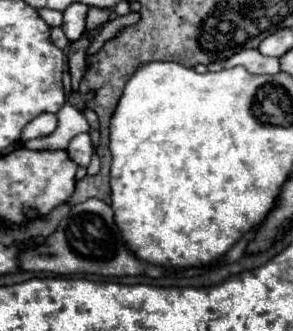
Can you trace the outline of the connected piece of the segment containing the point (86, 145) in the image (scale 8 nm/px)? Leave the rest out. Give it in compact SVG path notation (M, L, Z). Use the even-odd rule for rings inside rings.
M78 134L70 140L68 144L68 152L70 158L78 164L78 166L88 166L90 158L92 158L92 142L88 134Z

